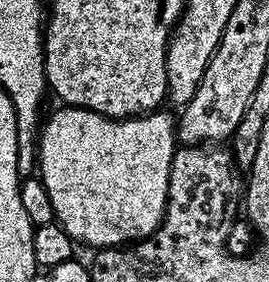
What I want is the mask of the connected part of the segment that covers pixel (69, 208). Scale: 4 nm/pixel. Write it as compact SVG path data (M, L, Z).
M65 105L60 109L62 111L55 112L46 123L44 120L43 126L39 131L39 142L35 147L35 155L39 160L39 180L44 185L47 196L51 199L54 220L60 223L61 228L73 238L74 244L81 245L81 243L86 243L87 246L93 247L92 249L132 245L139 239L146 239L147 236L154 235L157 232L158 225L161 223L161 218L165 215L165 206L169 196L171 161L179 146L174 116L164 115L164 110L158 109L148 115L138 115L132 119L108 119L105 115L100 115L94 111L85 111L82 107Z

